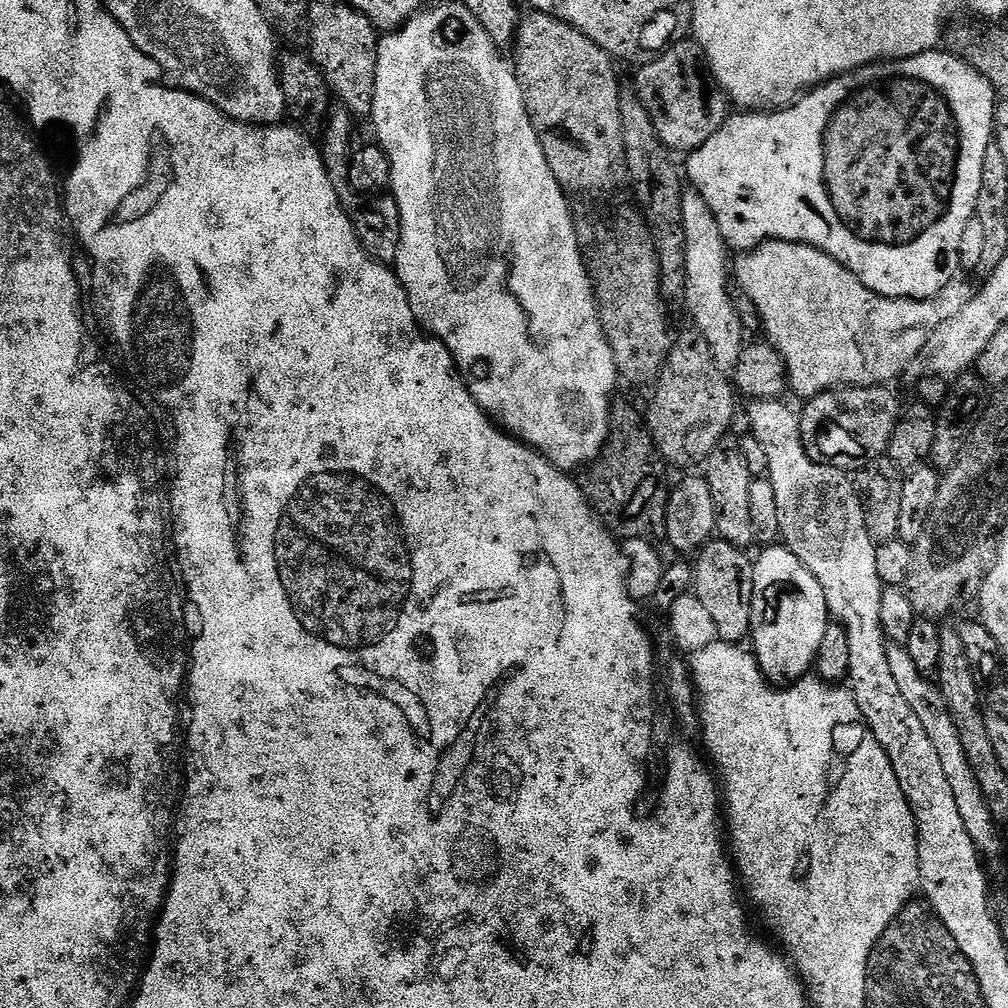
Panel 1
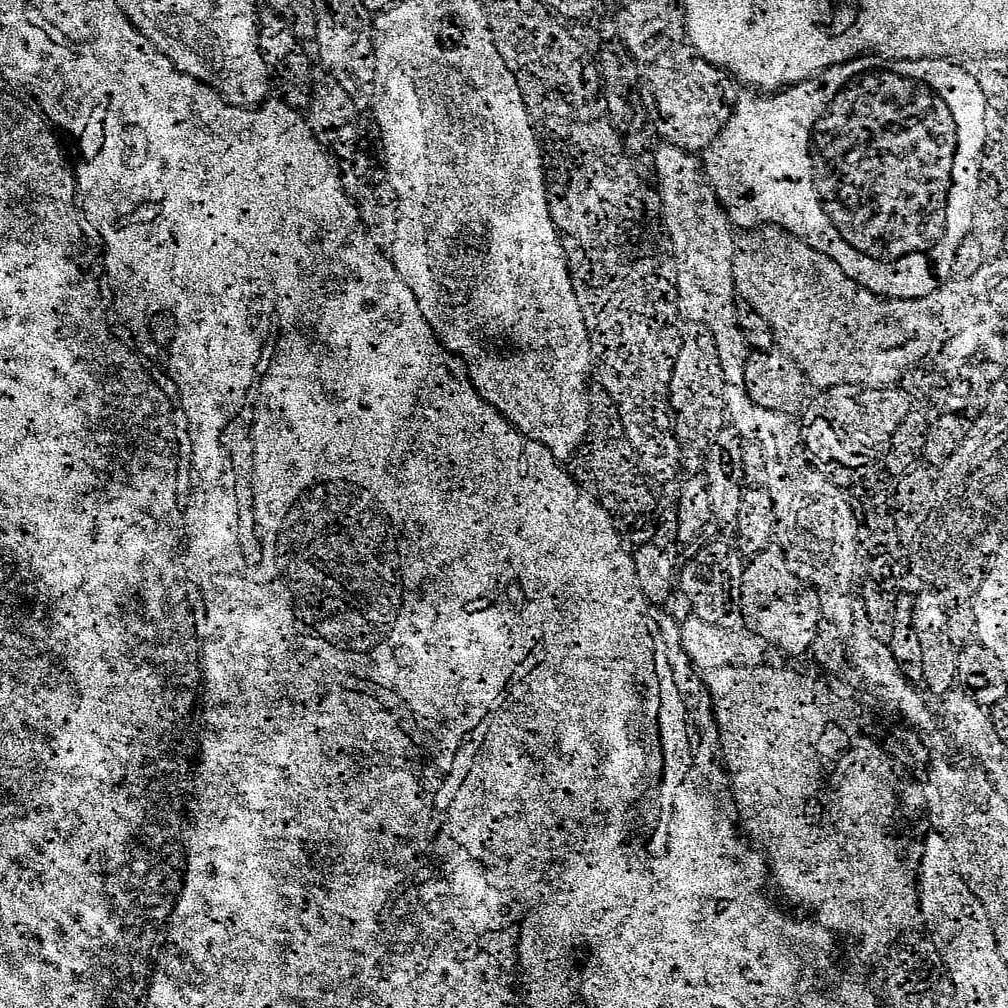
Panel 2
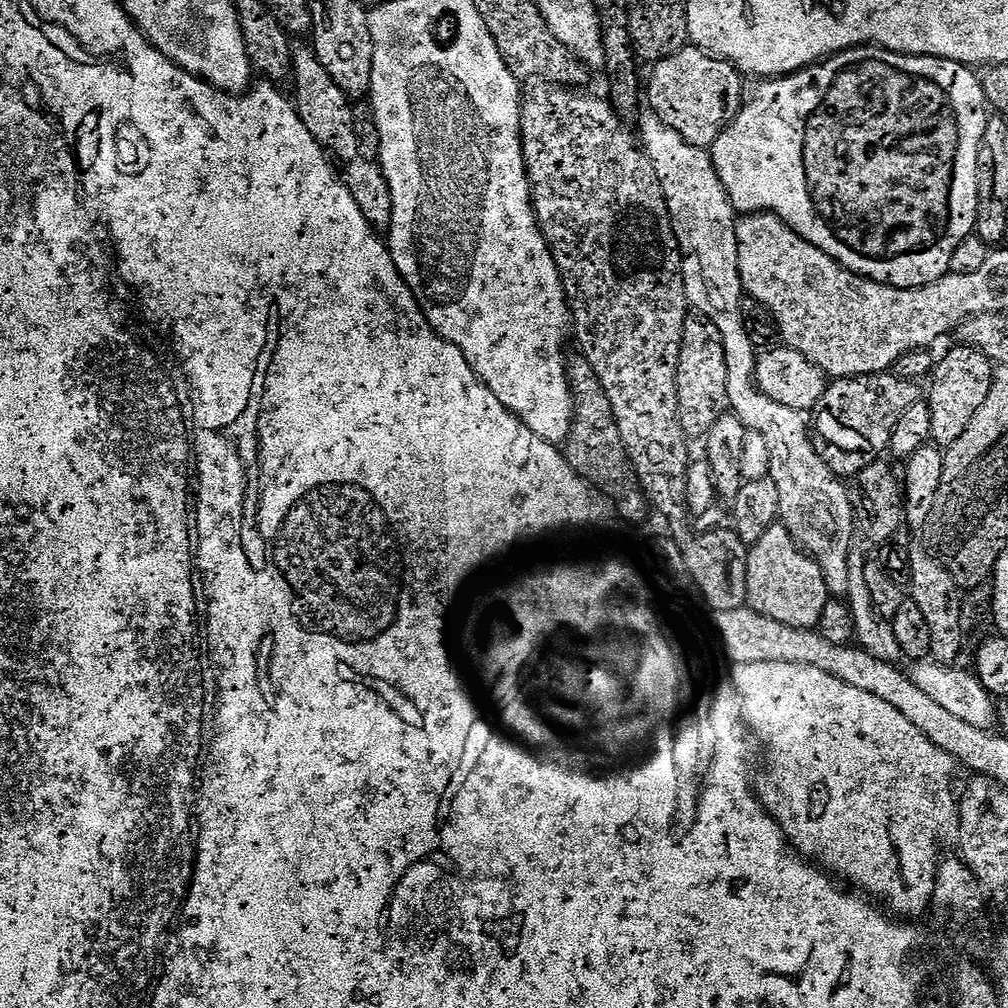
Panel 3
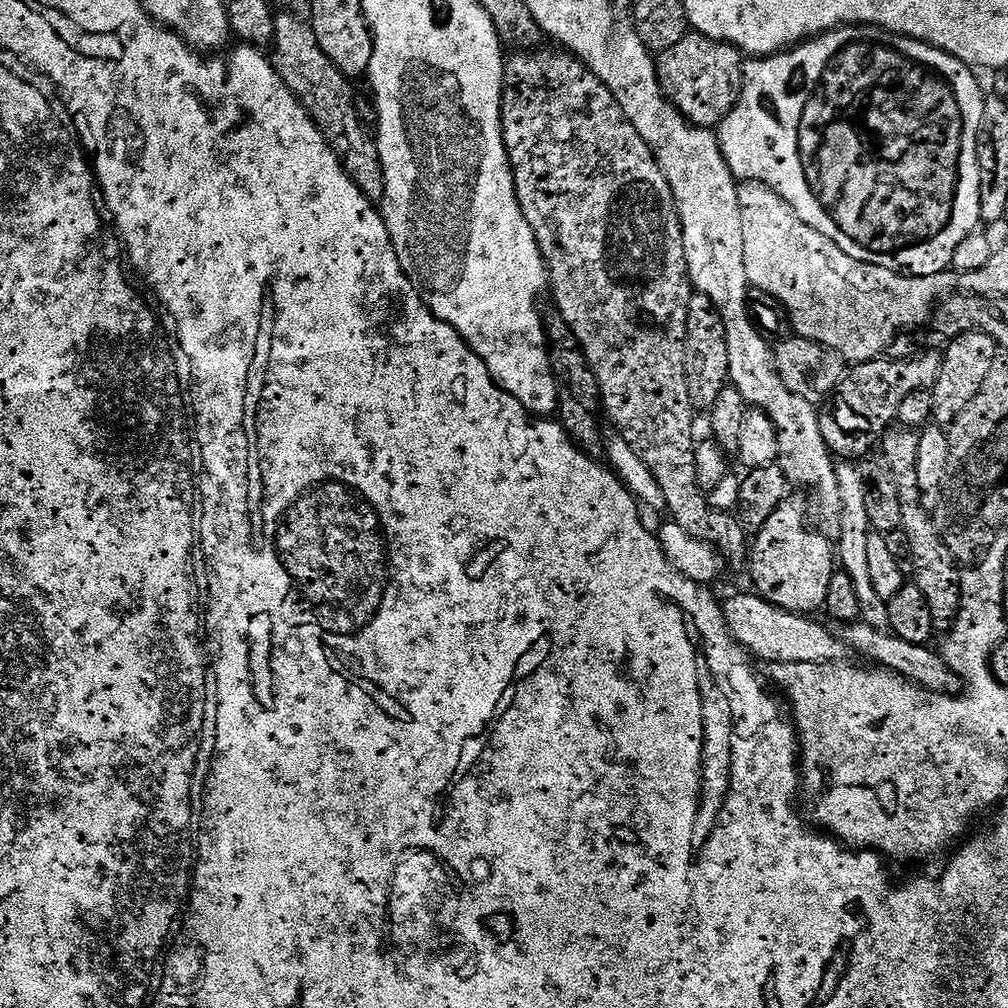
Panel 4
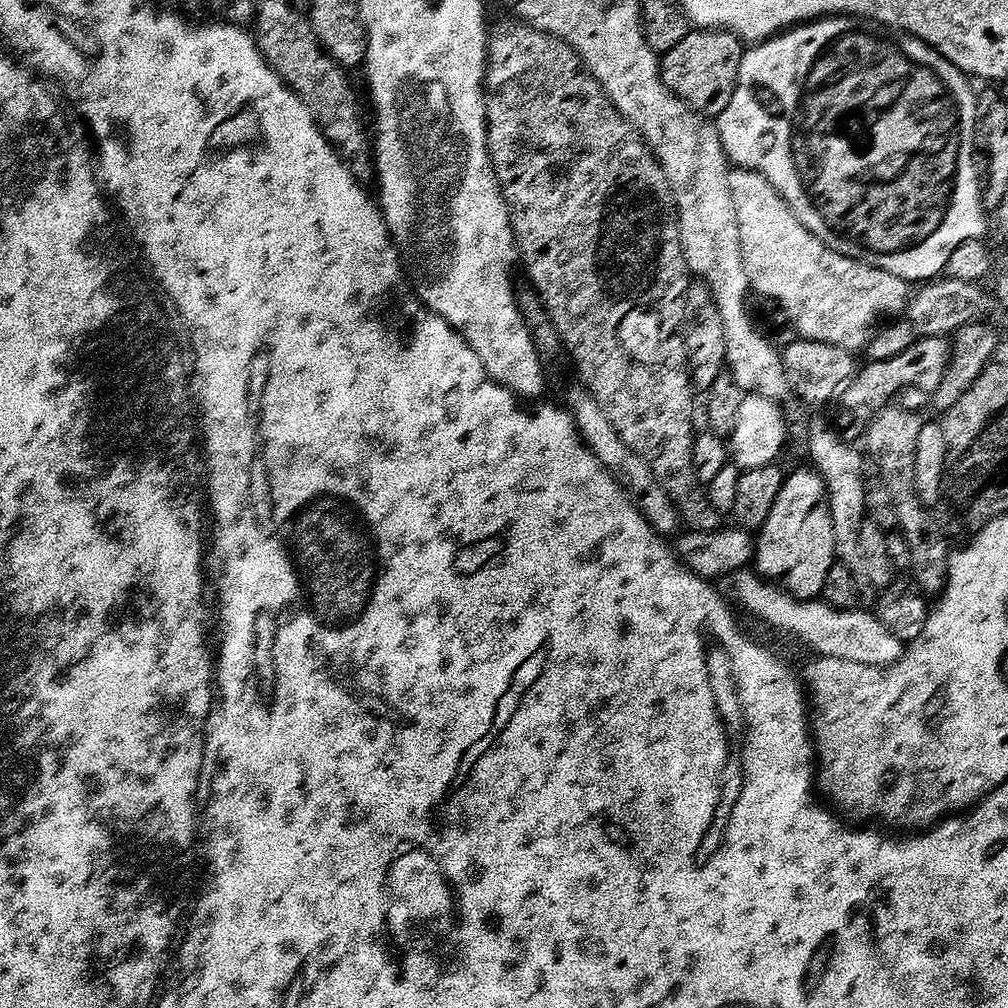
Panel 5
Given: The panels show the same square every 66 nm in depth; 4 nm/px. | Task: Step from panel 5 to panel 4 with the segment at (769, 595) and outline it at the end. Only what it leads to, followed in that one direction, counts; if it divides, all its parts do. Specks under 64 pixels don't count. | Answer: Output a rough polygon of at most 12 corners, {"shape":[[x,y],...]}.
{"shape":[[853,623],[842,639],[853,653],[937,694],[962,681],[922,644]]}

